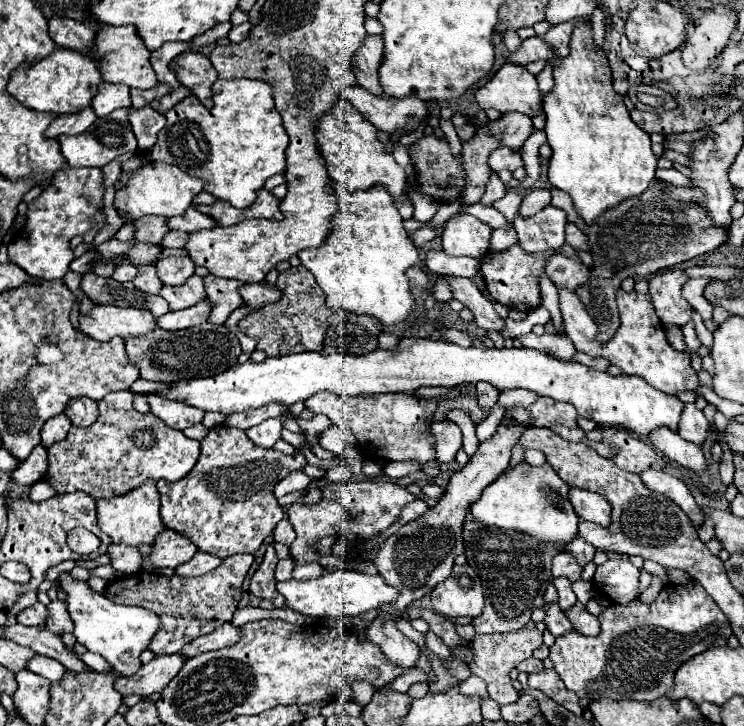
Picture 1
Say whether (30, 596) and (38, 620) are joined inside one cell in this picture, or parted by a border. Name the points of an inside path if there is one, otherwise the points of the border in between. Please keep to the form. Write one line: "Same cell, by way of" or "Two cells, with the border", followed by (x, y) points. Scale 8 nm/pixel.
Two cells, with the border (16, 616), (18, 616), (18, 614), (20, 614), (22, 610), (30, 608), (30, 606), (34, 606), (34, 604), (39, 602)

